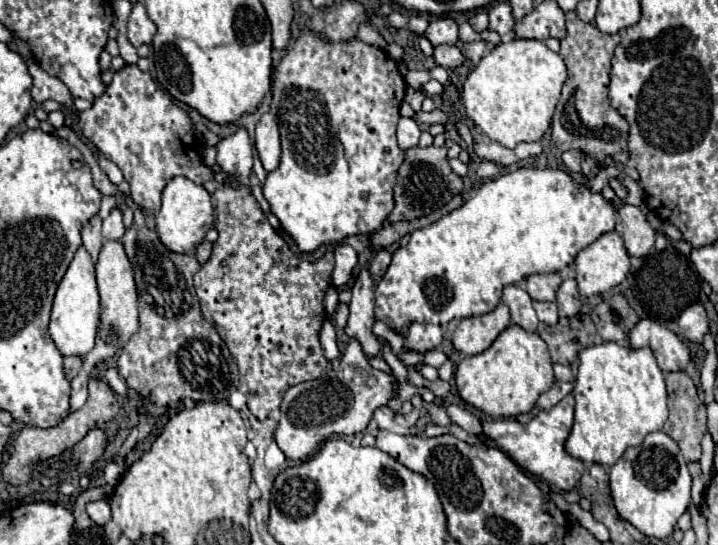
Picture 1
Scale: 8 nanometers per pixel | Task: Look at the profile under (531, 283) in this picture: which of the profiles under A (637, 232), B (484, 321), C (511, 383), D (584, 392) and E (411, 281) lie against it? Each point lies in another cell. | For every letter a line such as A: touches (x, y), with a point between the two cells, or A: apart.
A: apart
B: apart
C: apart
D: apart
E: touches (538, 273)

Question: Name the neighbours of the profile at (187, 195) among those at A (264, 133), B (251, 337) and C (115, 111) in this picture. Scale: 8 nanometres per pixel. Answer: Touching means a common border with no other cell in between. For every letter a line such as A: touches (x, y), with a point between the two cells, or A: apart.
A: apart
B: touches (214, 210)
C: touches (171, 180)

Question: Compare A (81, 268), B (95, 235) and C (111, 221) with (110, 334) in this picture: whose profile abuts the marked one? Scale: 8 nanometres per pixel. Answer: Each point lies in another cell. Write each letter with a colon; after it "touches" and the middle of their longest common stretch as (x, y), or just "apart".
A: touches (99, 308)
B: touches (100, 250)
C: touches (113, 239)

